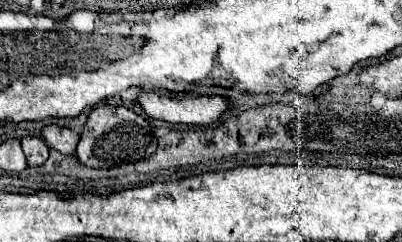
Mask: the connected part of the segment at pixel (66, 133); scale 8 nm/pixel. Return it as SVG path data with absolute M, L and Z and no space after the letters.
M48 124L42 128L42 138L46 140L46 144L62 154L74 154L76 146L78 146L78 140L80 140L80 134L76 134L74 130L70 128L62 128L58 124Z

